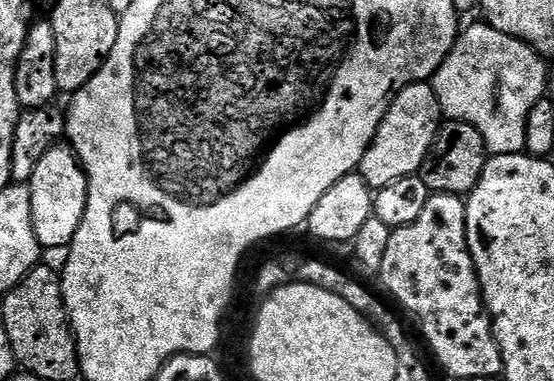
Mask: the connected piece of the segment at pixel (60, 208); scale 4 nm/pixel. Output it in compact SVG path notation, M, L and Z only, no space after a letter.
M59 142L50 147L48 154L40 158L28 187L32 194L32 226L36 230L38 243L46 250L65 249L73 242L76 230L80 230L88 202L86 171L69 143Z

